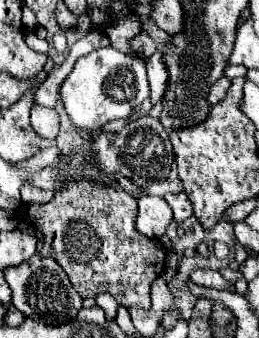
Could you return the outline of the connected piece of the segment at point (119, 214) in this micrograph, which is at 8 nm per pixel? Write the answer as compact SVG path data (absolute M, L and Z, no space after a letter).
M72 178L66 188L56 192L56 196L46 204L22 204L22 212L30 224L34 224L42 232L42 250L38 252L42 258L48 254L64 268L72 286L80 292L82 298L96 298L102 292L110 292L122 306L138 304L142 308L150 308L150 284L164 272L166 266L166 248L140 234L136 230L136 214L138 204L136 198L124 190L116 190L102 182L92 182L88 178Z

